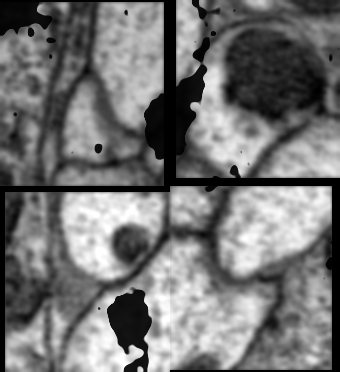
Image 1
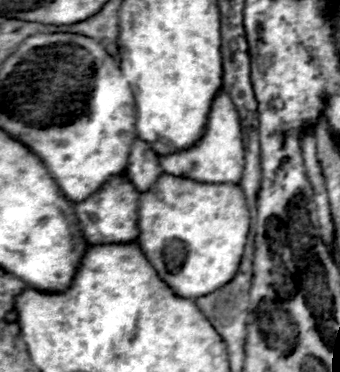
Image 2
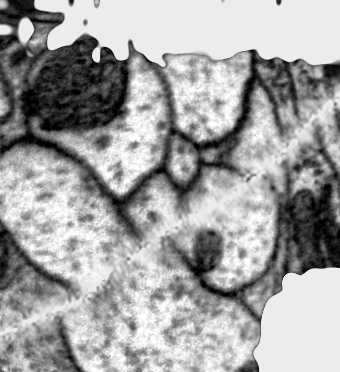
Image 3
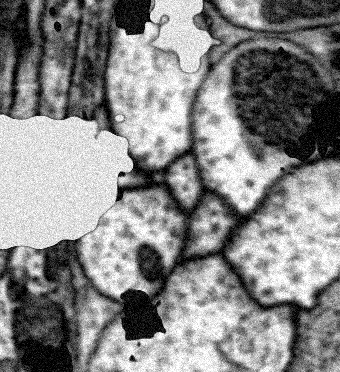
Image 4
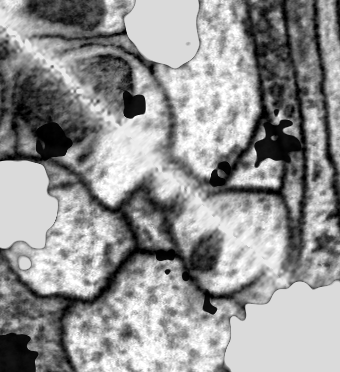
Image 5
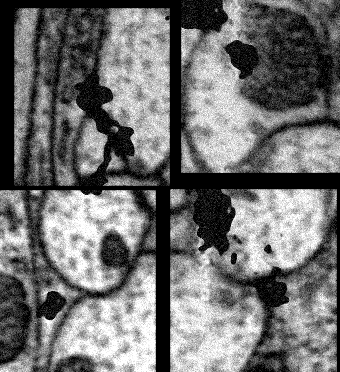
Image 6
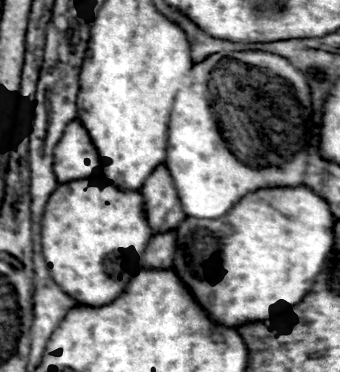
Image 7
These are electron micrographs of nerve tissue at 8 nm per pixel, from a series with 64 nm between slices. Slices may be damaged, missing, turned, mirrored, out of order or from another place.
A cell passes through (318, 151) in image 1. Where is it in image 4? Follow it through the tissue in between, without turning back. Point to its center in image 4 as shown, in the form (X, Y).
(297, 242)

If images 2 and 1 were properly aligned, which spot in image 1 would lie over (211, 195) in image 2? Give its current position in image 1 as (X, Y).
(84, 181)

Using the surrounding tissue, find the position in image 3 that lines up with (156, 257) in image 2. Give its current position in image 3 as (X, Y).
(185, 247)

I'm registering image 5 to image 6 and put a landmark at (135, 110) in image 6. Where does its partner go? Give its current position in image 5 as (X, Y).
(225, 128)

